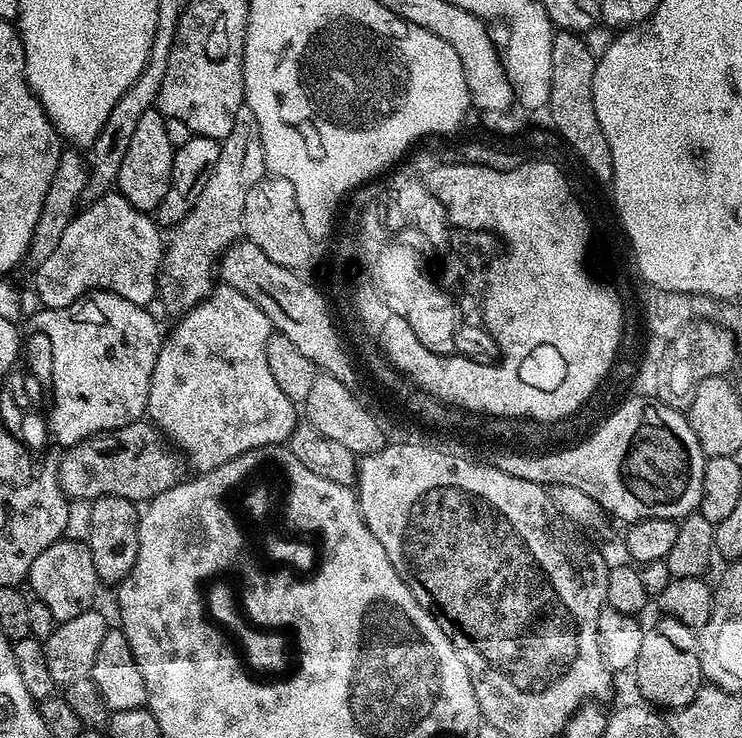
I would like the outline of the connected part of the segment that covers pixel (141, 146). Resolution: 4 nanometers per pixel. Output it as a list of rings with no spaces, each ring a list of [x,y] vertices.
[[[152,107],[142,114],[142,118],[131,136],[130,146],[122,161],[122,170],[118,170],[115,187],[120,195],[130,202],[139,212],[155,213],[156,208],[166,198],[172,181],[172,154],[170,138],[166,138],[166,117],[163,112]]]

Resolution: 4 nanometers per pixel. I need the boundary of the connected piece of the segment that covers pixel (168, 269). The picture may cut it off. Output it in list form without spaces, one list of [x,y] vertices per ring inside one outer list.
[[[247,106],[240,108],[234,122],[234,130],[226,134],[220,146],[218,162],[214,166],[214,174],[210,174],[210,182],[202,190],[198,202],[194,202],[194,210],[182,218],[182,222],[173,224],[166,236],[164,259],[160,262],[160,274],[156,277],[159,303],[164,303],[168,312],[183,314],[198,306],[212,292],[218,280],[218,265],[221,257],[236,241],[245,235],[243,214],[249,191],[266,176],[266,154],[262,146],[262,130],[258,126],[258,118]]]

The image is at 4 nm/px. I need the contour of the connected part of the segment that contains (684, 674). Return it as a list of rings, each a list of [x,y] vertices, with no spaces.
[[[661,615],[659,619],[654,621],[652,625],[649,623],[642,634],[642,646],[640,647],[638,662],[634,669],[636,688],[645,696],[645,698],[643,697],[645,701],[653,700],[653,702],[648,702],[653,705],[661,704],[661,706],[656,706],[664,710],[675,710],[689,704],[696,697],[697,690],[702,686],[700,642],[694,629],[682,622],[678,622],[673,616]]]

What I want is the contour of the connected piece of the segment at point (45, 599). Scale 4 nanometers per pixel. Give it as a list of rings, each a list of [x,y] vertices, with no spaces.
[[[61,538],[46,546],[46,550],[34,558],[34,566],[30,566],[26,584],[32,587],[31,595],[43,602],[57,622],[78,618],[78,614],[89,611],[95,605],[92,603],[96,600],[98,581],[94,558],[90,558],[87,543]]]

